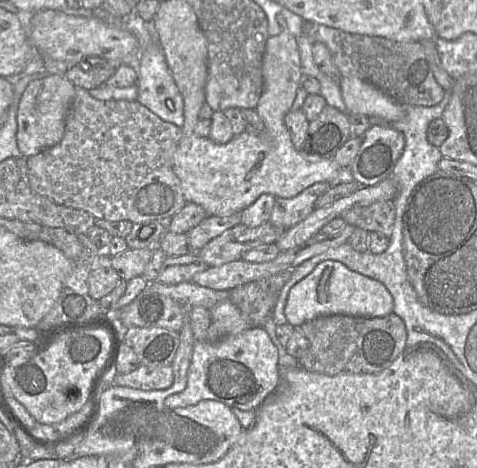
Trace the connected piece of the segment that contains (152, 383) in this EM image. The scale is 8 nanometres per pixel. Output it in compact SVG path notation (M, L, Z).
M140 365L130 373L117 374L113 384L146 391L167 389L173 384L172 366L147 367Z

